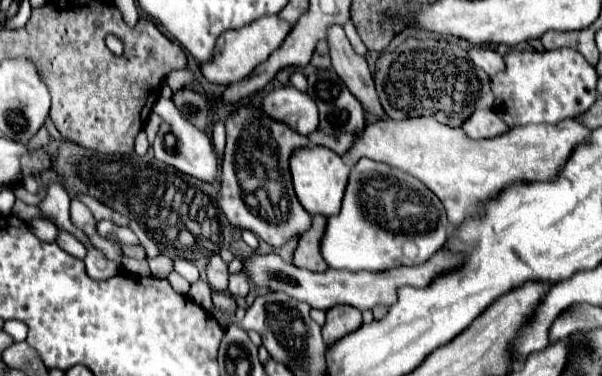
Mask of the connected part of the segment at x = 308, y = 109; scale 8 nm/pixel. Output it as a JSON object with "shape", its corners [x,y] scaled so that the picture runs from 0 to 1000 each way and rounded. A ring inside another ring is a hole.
{"shape":[[[487,229],[457,234],[440,250],[434,271],[434,298],[447,303],[447,314],[477,330],[497,356],[517,356],[530,335],[527,282],[507,250]]]}

